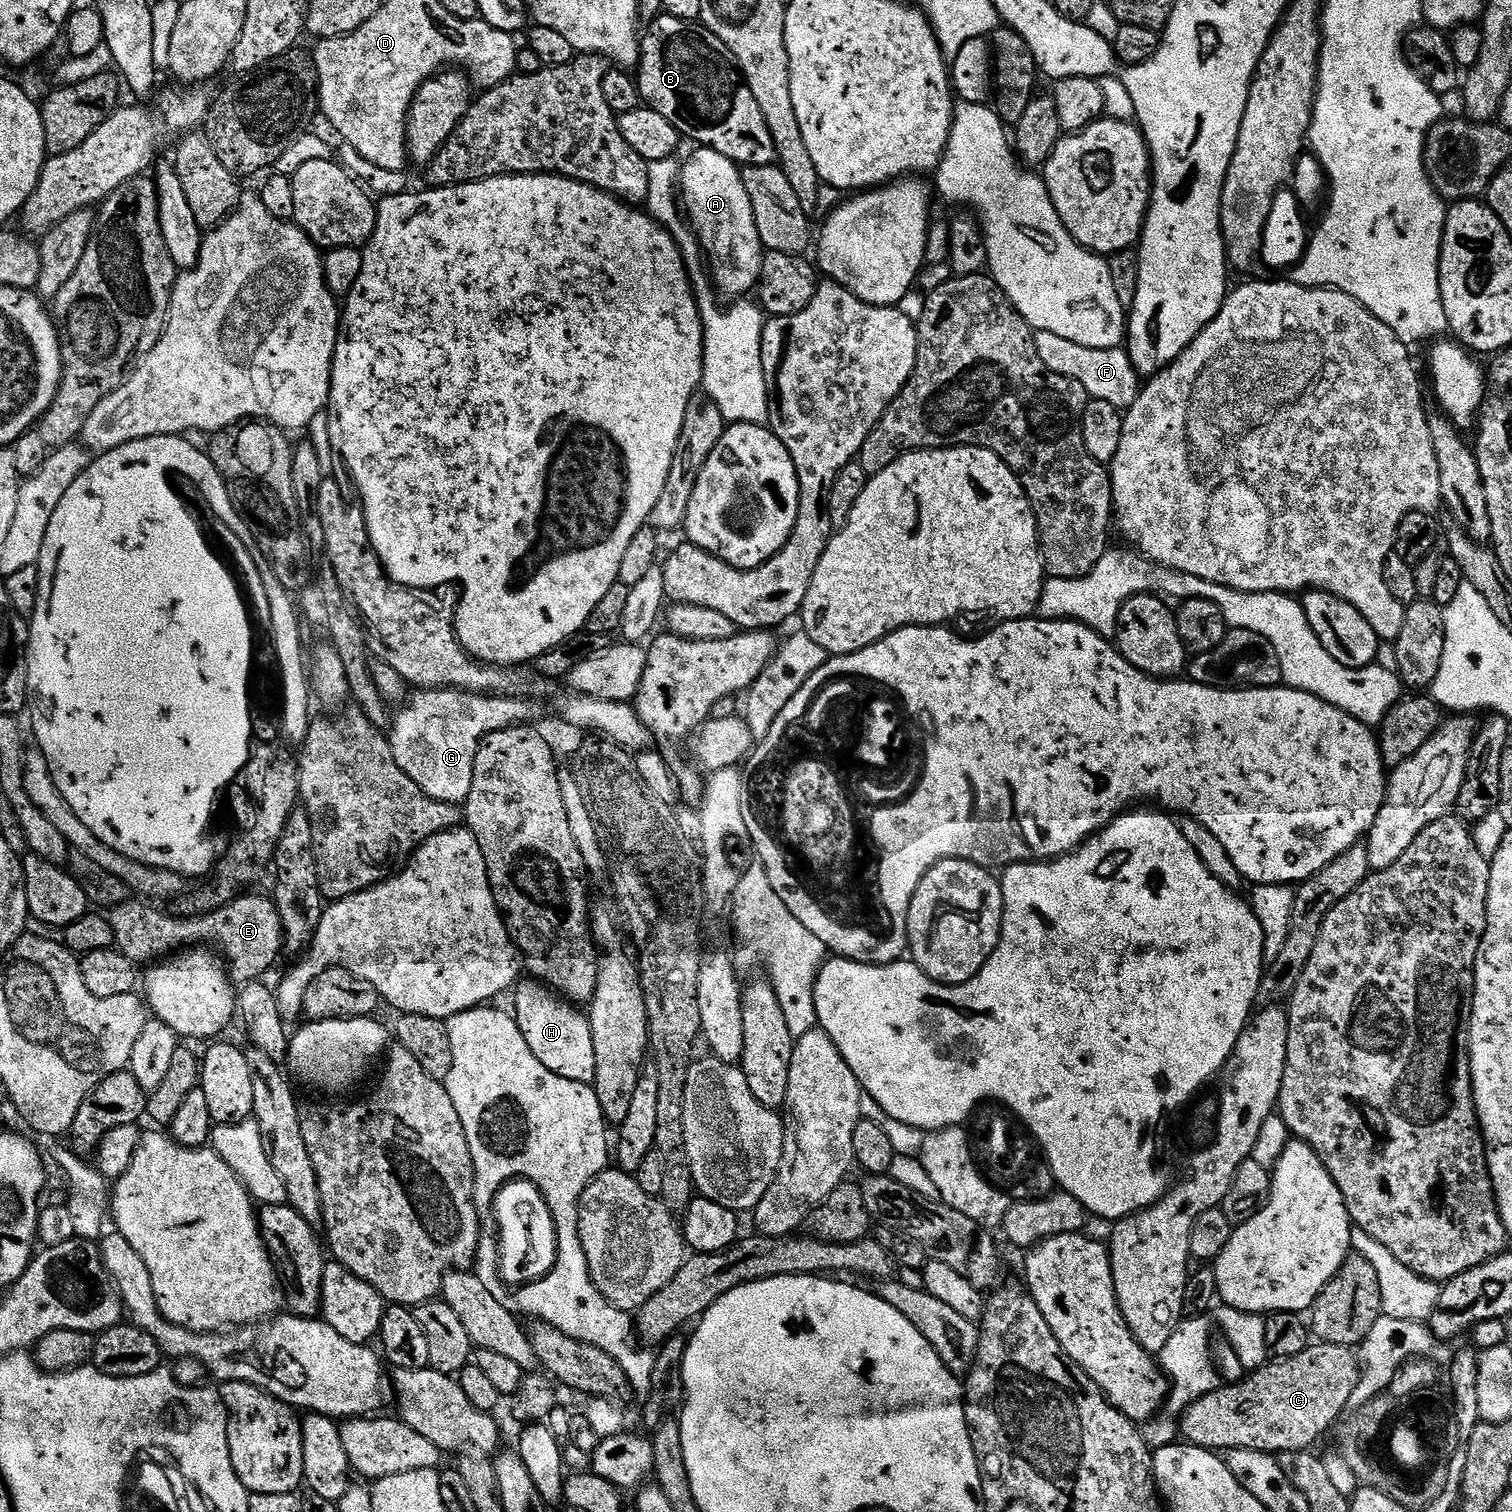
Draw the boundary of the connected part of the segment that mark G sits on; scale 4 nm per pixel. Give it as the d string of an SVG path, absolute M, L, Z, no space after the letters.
M454 688L417 693L416 701L414 696L411 703L404 706L409 708L401 707L397 716L395 713L394 727L390 732L392 753L398 766L406 770L409 778L426 795L447 804L459 805L467 801L474 782L474 758L485 736L527 725L536 716L536 704L532 698L457 692Z

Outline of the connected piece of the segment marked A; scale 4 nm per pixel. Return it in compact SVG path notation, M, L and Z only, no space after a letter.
M697 147L696 153L683 161L679 195L682 208L693 232L700 240L715 287L728 298L744 298L760 283L762 262L766 255L763 242L754 226L754 206L746 194L744 173L726 154Z

